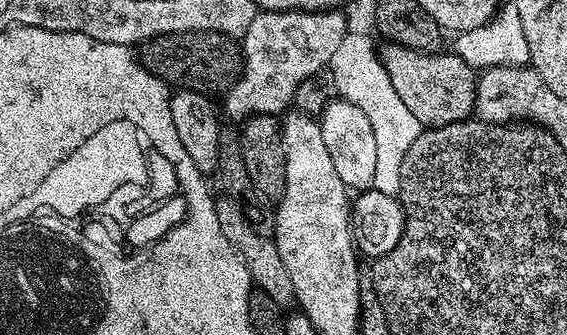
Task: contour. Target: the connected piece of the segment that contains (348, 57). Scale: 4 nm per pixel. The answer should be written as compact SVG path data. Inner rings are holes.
M346 34L336 53L332 53L328 71L335 75L337 94L346 102L364 109L368 121L372 121L372 133L376 133L376 177L373 190L397 196L402 190L408 156L423 134L422 124L412 117L408 105L400 101L396 89L392 89L392 81L382 64L379 48L374 48L368 36Z

